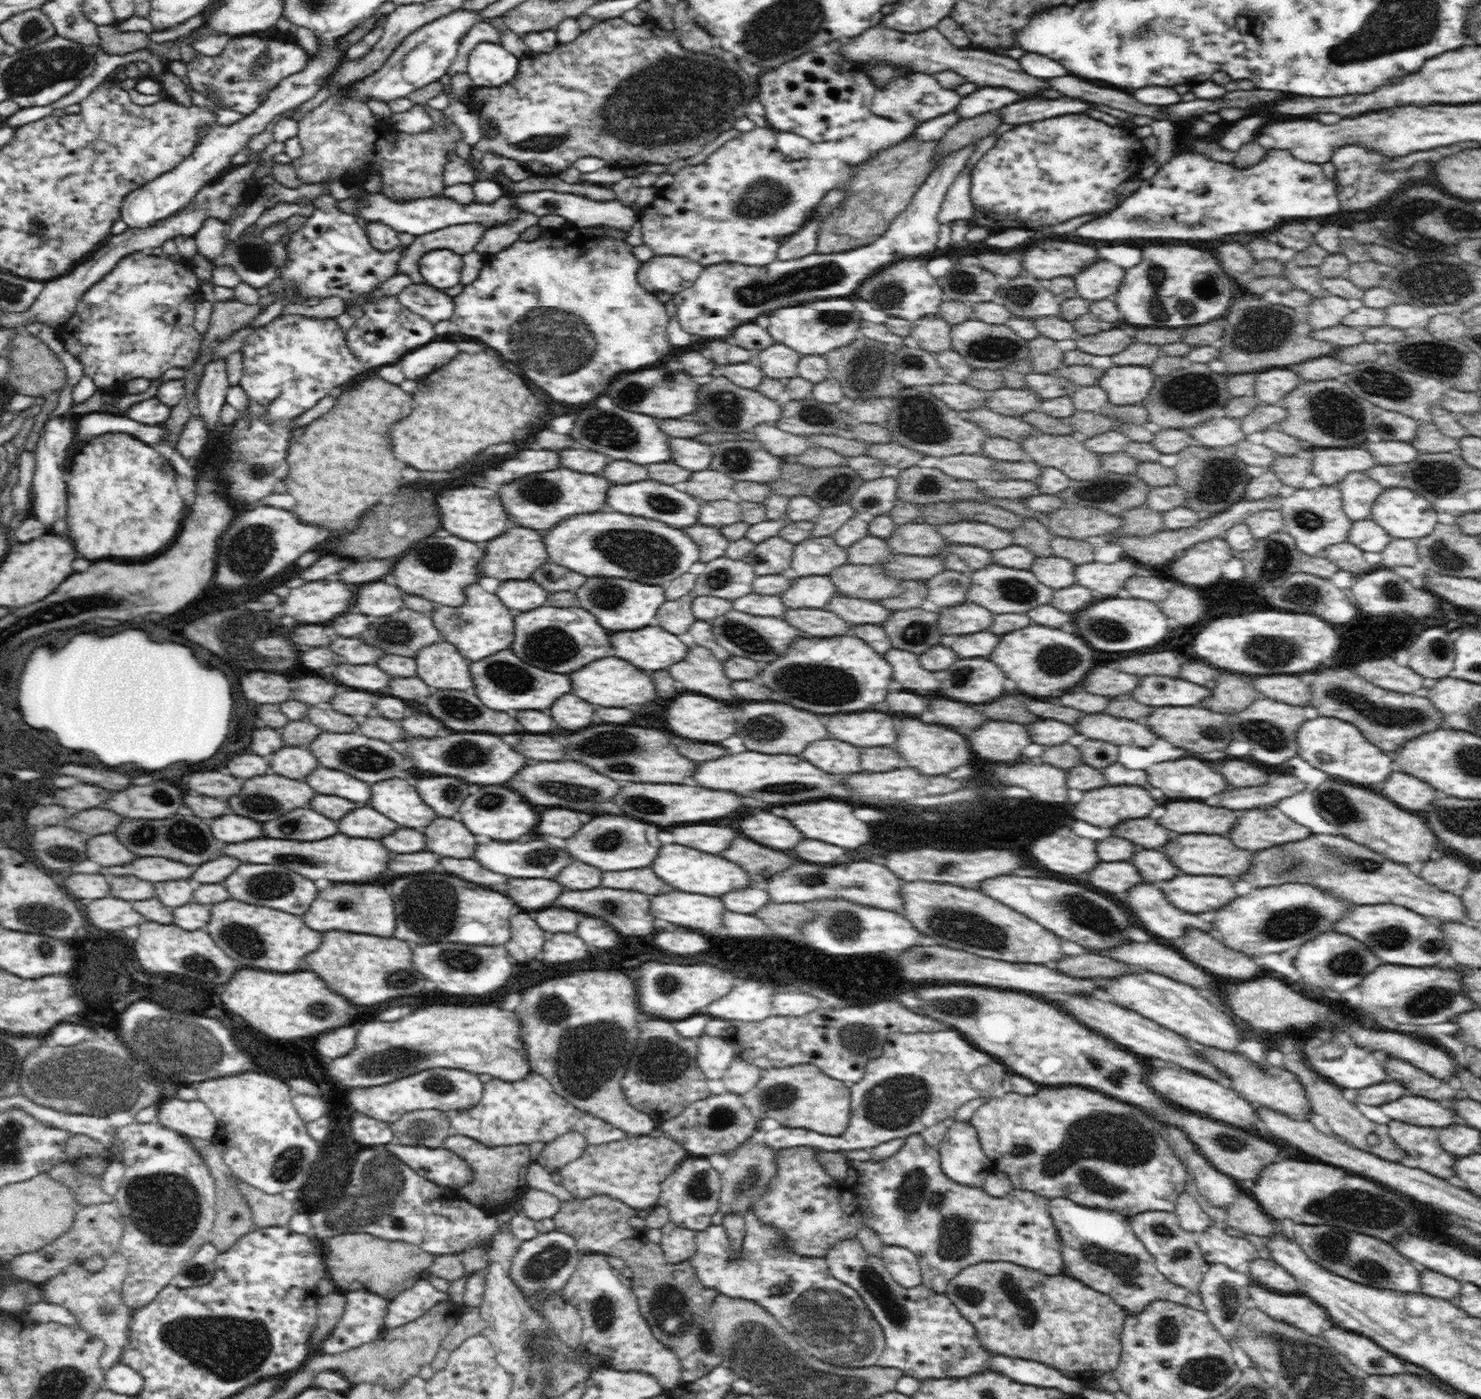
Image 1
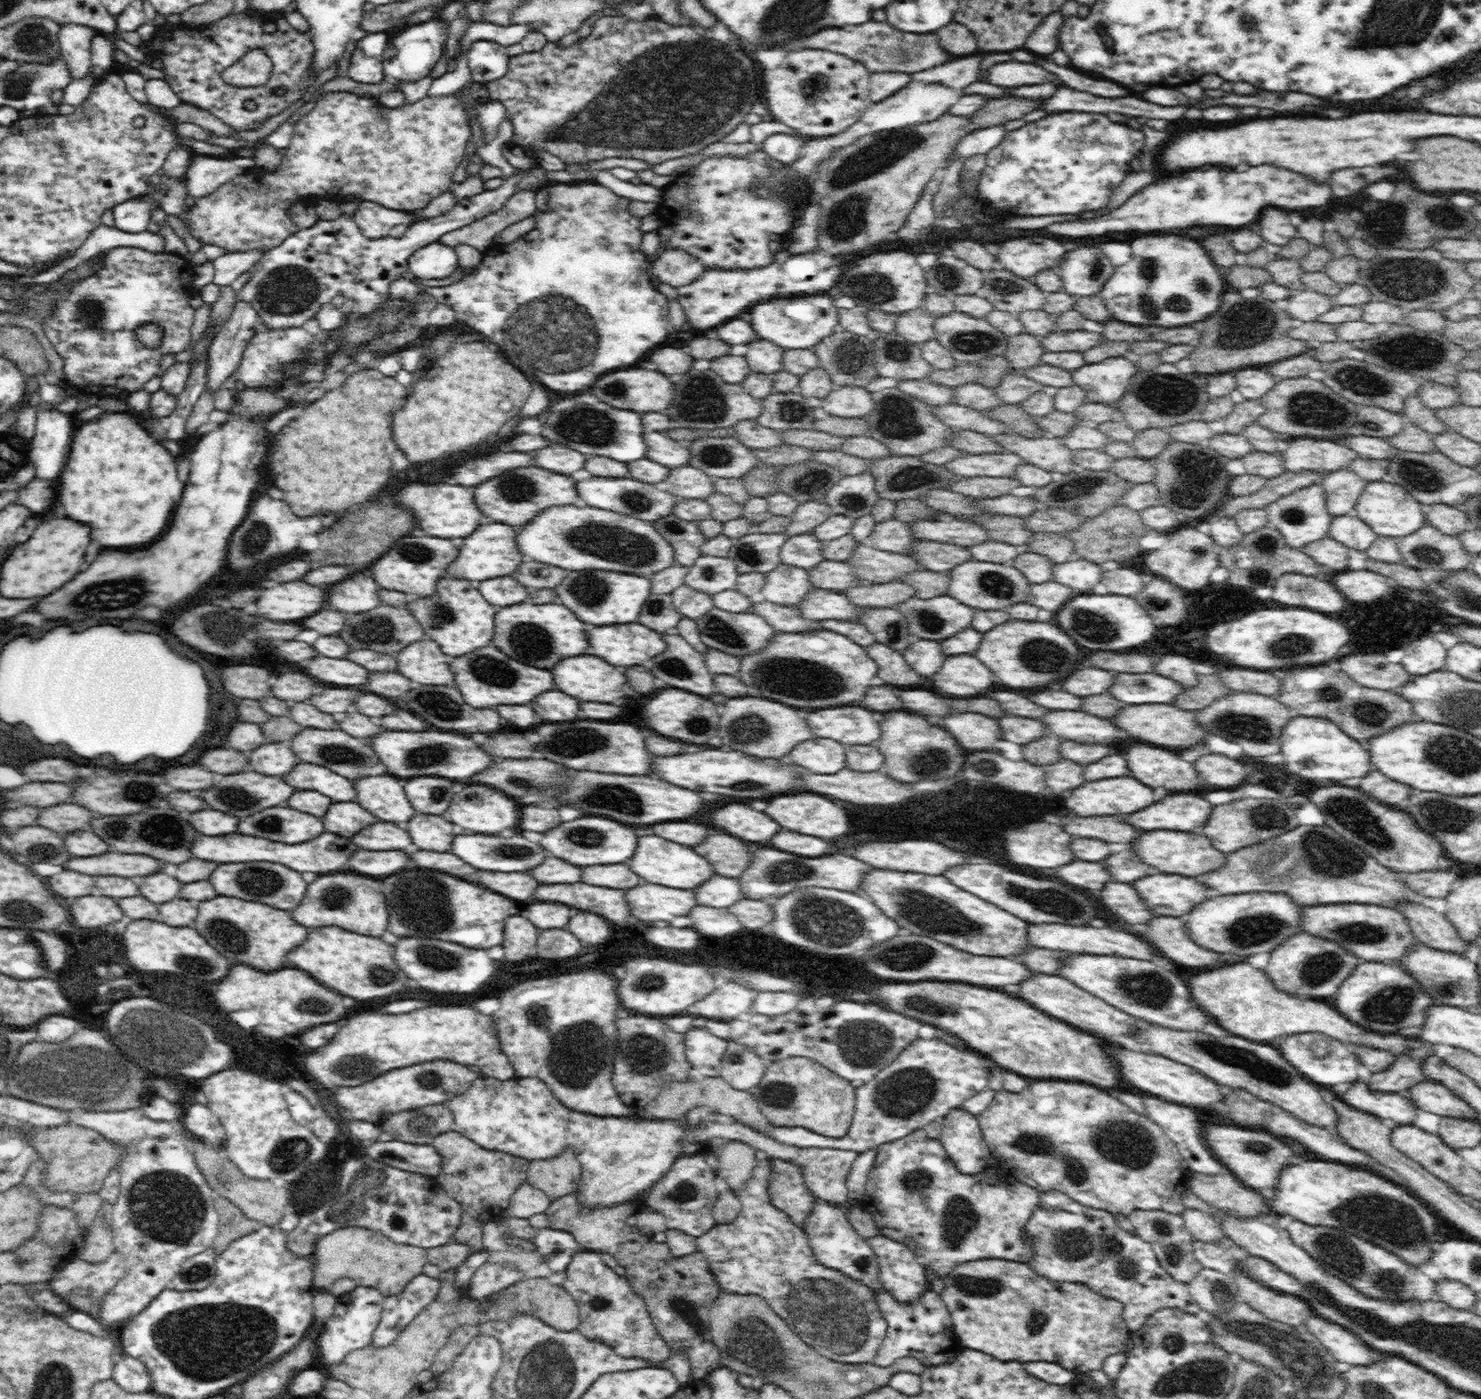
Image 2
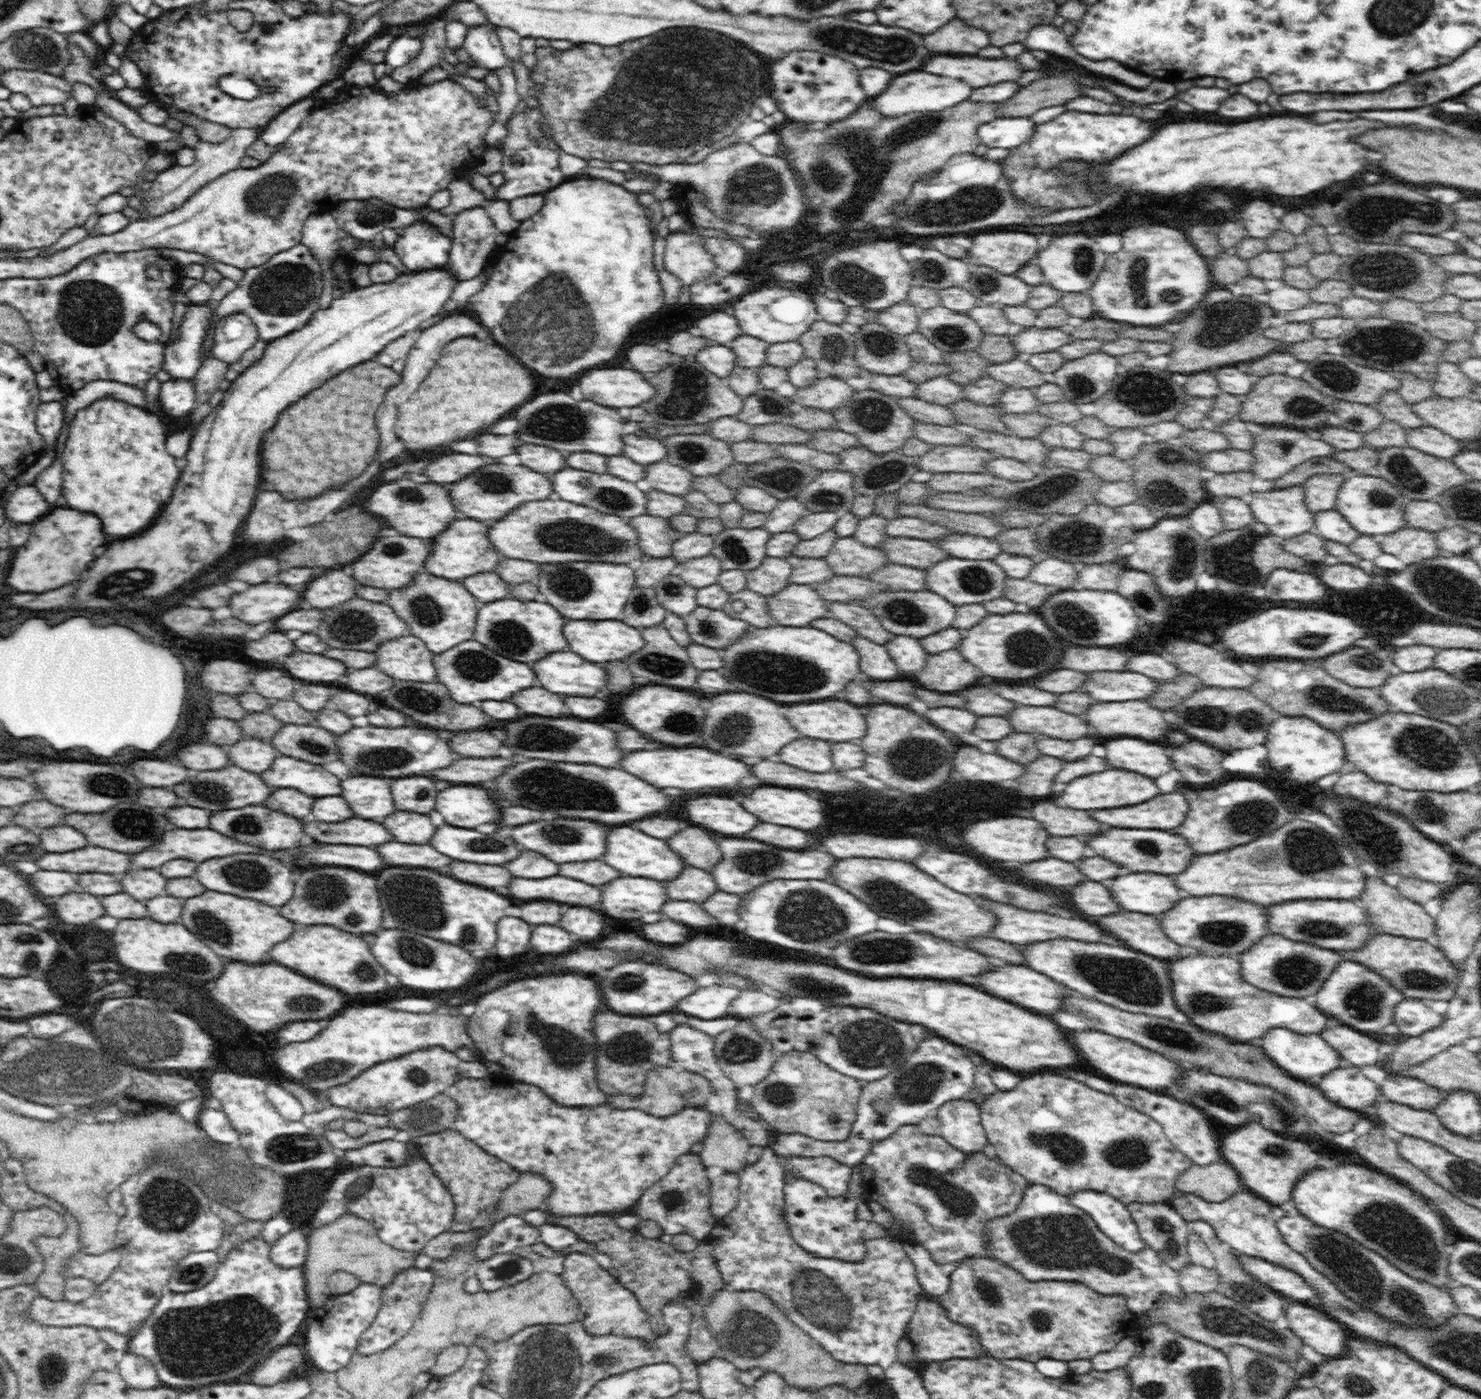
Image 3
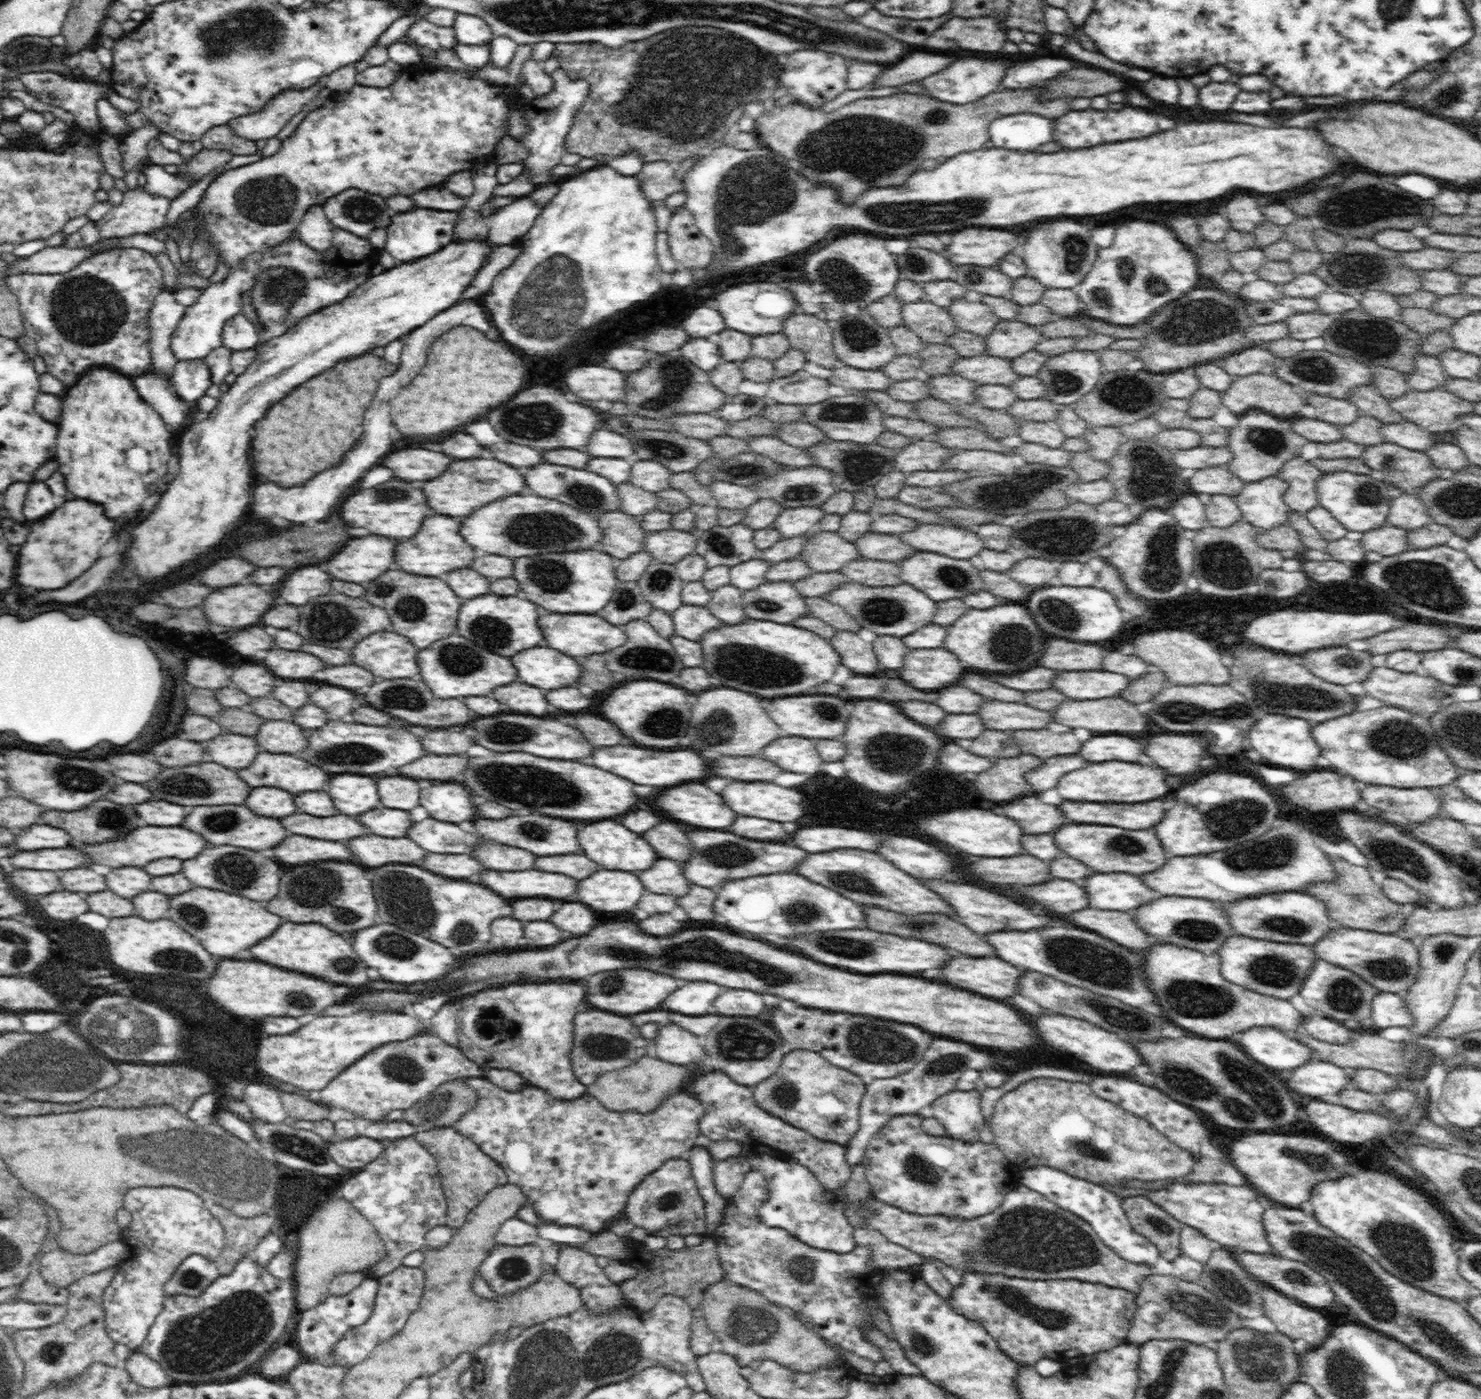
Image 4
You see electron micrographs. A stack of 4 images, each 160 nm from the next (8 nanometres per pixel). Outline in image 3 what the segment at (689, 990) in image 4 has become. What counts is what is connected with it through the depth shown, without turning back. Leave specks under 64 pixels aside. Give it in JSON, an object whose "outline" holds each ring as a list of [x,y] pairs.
{"outline":[[[728,986],[698,988],[694,994],[679,1000],[676,1010],[702,1020],[714,1020],[716,1016],[728,1016],[728,1012],[732,1012],[730,1002],[739,994],[740,990]]]}

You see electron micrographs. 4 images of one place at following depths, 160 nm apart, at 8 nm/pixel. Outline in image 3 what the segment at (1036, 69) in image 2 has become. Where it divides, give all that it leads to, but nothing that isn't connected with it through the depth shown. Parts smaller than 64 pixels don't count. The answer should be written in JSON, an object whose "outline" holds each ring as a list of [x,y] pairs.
{"outline":[[[932,54],[931,58],[923,64],[922,71],[965,80],[975,88],[1016,80],[1022,74],[1022,66],[1008,60],[990,60],[976,55],[952,58],[950,54]]]}

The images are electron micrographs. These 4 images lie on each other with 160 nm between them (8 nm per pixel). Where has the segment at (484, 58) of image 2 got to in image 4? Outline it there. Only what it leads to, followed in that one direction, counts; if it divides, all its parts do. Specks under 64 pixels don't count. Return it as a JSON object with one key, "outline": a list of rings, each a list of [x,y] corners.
{"outline":[[[456,13],[451,27],[460,45],[484,45],[495,38],[486,21],[467,13]]]}

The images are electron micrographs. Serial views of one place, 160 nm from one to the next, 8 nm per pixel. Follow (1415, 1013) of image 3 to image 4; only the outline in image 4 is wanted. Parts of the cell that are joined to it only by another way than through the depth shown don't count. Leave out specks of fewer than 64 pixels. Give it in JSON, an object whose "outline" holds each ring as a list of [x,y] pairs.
{"outline":[[[1379,991],[1379,995],[1371,1001],[1371,1015],[1366,1025],[1372,1021],[1377,1029],[1388,1026],[1408,1027],[1408,1024],[1412,1024],[1412,1017],[1400,993]]]}

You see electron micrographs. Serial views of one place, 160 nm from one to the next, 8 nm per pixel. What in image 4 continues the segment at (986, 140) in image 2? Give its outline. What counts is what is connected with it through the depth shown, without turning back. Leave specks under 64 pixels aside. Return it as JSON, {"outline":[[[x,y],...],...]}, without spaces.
{"outline":[[[1019,113],[994,119],[988,124],[989,140],[995,147],[1034,152],[1053,140],[1053,118]]]}

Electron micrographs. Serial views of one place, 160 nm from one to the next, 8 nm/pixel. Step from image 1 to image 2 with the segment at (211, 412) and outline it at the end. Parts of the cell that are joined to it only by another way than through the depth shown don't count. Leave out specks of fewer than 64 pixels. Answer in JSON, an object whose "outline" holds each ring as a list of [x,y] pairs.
{"outline":[[[238,301],[226,322],[218,328],[206,352],[209,370],[207,388],[211,392],[220,390],[222,382],[236,372],[244,349],[258,332],[255,327],[258,321],[250,303]]]}

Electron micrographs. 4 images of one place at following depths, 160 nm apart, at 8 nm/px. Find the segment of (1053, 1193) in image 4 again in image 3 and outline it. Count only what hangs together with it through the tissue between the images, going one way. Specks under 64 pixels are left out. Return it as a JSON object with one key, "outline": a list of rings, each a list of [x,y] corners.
{"outline":[[[1076,1191],[1067,1195],[1076,1207],[1083,1209],[1095,1220],[1098,1229],[1114,1243],[1128,1252],[1140,1252],[1147,1244],[1141,1239],[1136,1223],[1127,1205],[1108,1193],[1096,1191]]]}

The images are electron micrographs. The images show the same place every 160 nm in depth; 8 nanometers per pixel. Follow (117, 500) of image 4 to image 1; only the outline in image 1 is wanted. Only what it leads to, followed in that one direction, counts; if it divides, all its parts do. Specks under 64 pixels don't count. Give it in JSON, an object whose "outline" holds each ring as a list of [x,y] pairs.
{"outline":[[[102,434],[92,438],[82,450],[80,454],[74,456],[72,460],[72,468],[70,468],[70,478],[66,480],[68,484],[68,528],[70,528],[70,538],[76,542],[76,556],[84,556],[84,560],[152,560],[152,556],[160,556],[160,552],[164,552],[164,548],[168,548],[170,544],[152,544],[152,542],[168,542],[178,534],[178,526],[184,518],[184,498],[178,494],[176,488],[176,476],[174,476],[174,468],[170,466],[170,462],[162,462],[162,456],[156,452],[156,448],[146,446],[144,442],[132,438],[130,434]]]}

